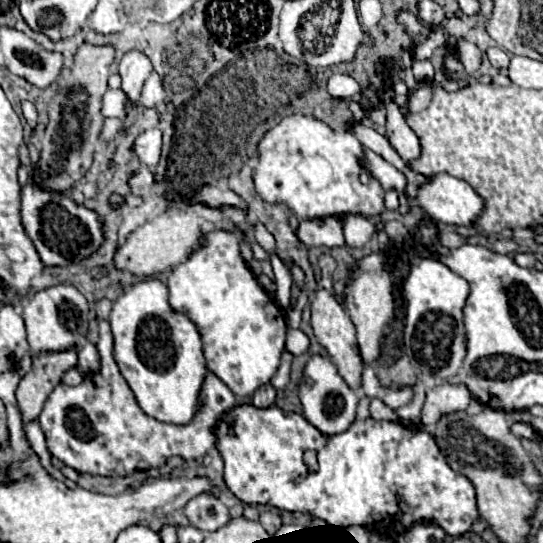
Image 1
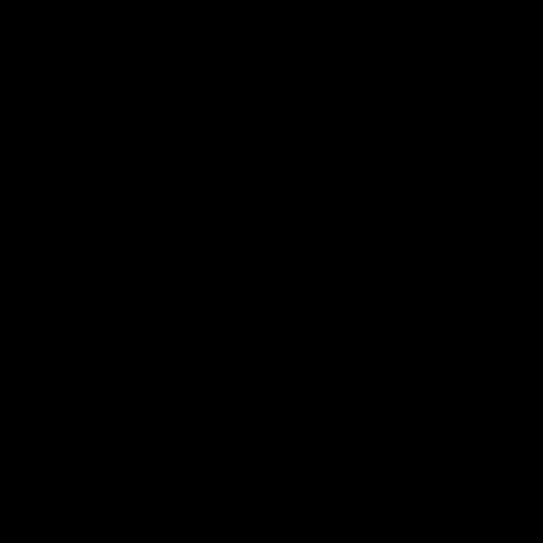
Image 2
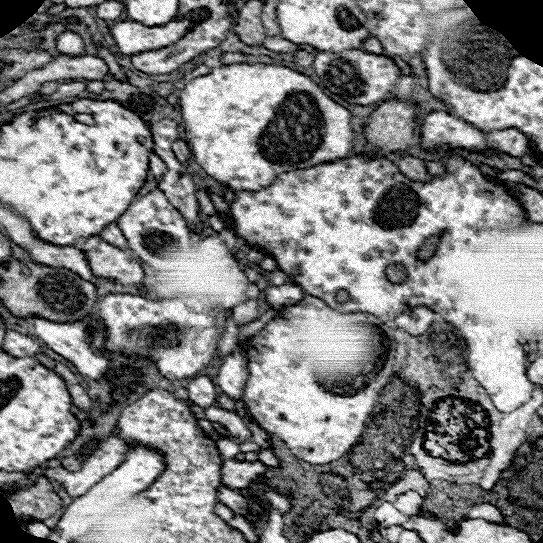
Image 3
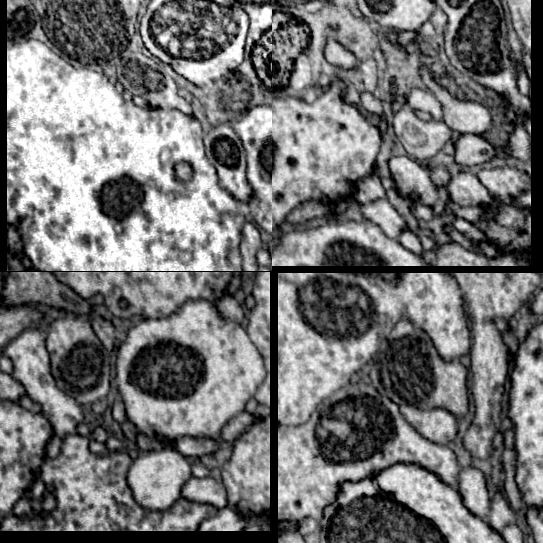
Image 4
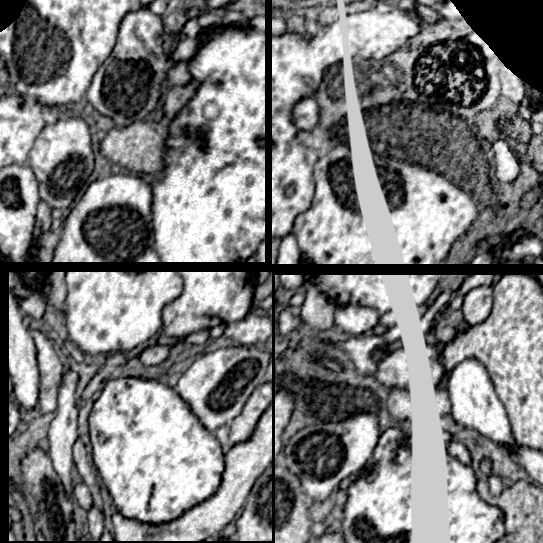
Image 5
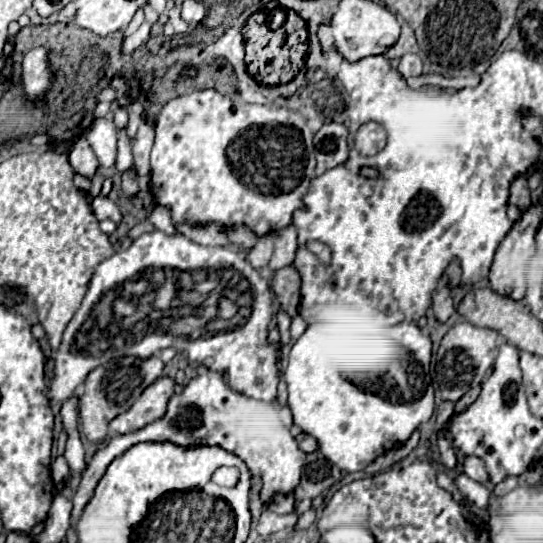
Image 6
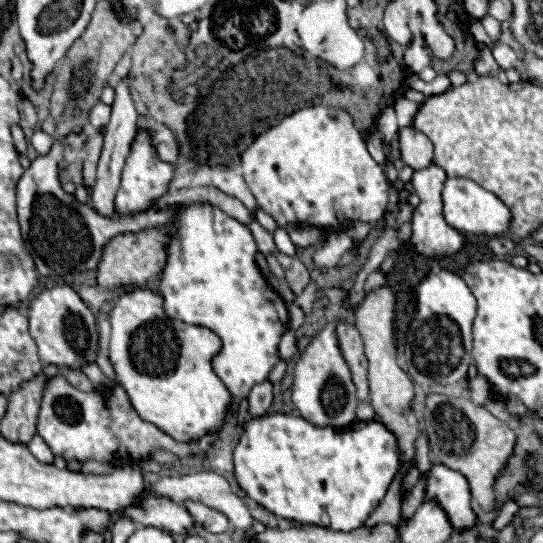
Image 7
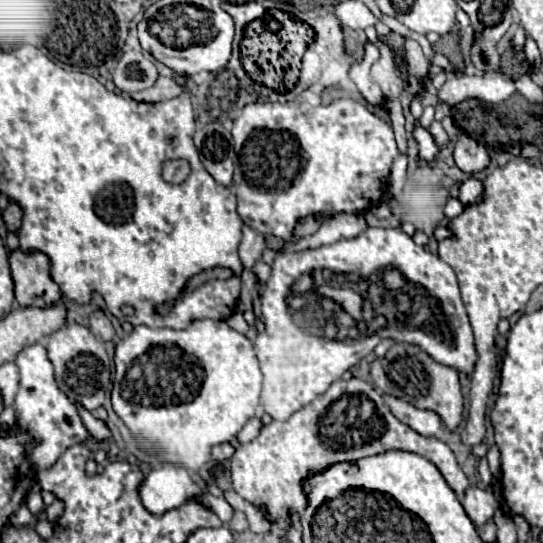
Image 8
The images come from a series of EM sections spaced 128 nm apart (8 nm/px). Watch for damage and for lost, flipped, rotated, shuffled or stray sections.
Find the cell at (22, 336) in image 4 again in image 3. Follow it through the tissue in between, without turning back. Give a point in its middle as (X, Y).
(312, 9)

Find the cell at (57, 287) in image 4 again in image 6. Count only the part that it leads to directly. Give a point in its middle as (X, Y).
(506, 276)

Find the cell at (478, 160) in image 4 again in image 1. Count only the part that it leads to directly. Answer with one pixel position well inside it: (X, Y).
(404, 140)

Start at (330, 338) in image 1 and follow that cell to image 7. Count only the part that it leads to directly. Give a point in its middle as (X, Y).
(353, 348)

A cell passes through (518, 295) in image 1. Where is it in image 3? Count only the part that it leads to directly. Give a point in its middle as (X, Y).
(14, 413)

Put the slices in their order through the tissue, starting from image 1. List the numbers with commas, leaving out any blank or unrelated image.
1, 7, 5, 3, 6, 8, 4

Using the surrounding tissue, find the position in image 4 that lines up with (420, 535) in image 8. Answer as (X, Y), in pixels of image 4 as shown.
(426, 536)

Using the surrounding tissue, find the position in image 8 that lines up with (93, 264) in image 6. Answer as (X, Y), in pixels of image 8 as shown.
(449, 264)

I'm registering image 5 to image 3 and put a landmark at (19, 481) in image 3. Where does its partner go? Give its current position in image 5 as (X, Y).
(499, 530)

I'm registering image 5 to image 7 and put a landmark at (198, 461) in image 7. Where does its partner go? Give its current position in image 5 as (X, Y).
(78, 348)

